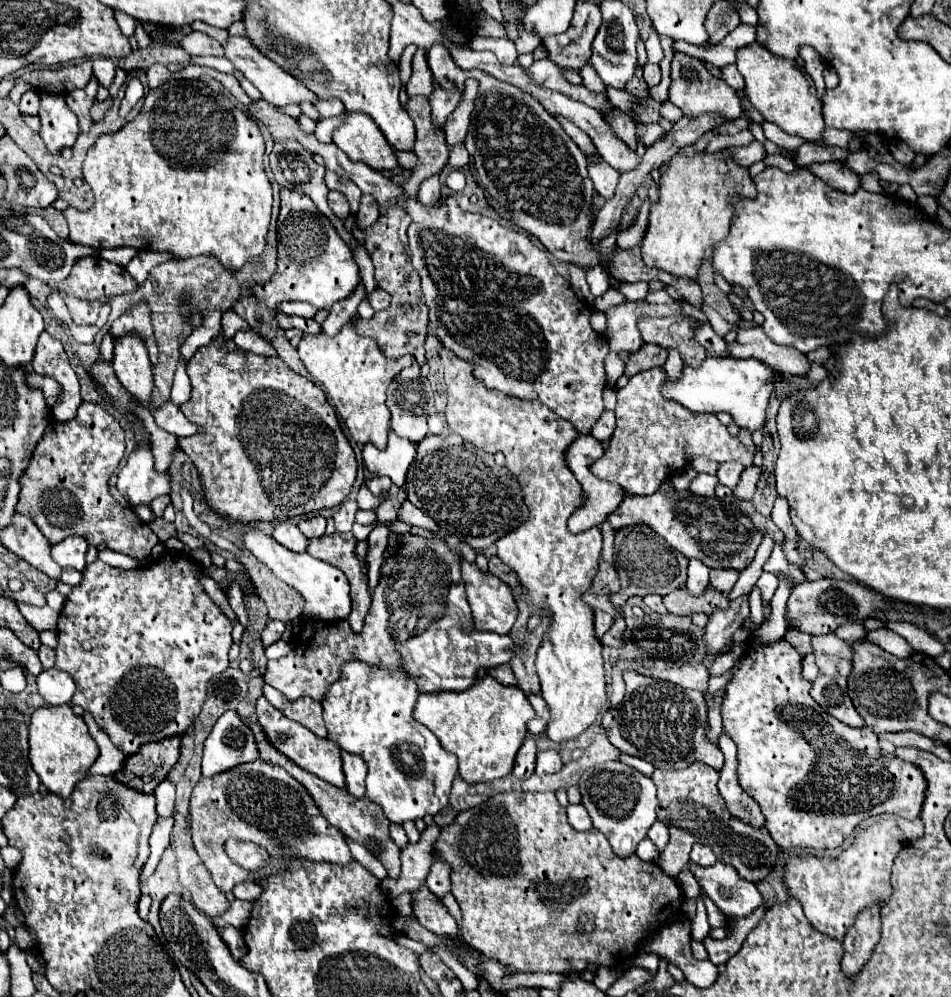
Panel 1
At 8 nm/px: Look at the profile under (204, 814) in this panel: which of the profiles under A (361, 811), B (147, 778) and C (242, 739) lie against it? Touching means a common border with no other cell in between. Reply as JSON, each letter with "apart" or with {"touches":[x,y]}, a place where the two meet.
{"A":{"touches":[308,792]},"B":"apart","C":{"touches":[230,768]}}

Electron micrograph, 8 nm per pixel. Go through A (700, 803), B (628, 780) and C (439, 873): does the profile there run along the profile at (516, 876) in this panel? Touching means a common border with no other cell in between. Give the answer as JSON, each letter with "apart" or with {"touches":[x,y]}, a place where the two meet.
{"A":{"touches":[664,872]},"B":{"touches":[610,844]},"C":{"touches":[449,867]}}

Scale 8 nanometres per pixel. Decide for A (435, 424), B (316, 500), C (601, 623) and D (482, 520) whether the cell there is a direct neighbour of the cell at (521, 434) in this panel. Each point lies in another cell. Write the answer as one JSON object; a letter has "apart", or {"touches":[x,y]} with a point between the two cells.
{"A":{"touches":[446,420]},"B":"apart","C":{"touches":[593,625]},"D":{"touches":[524,502]}}

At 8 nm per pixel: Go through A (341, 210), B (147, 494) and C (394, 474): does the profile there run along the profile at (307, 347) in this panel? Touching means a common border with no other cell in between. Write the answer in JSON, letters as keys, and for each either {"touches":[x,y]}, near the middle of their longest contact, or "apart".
{"A":"apart","B":"apart","C":{"touches":[376,445]}}

